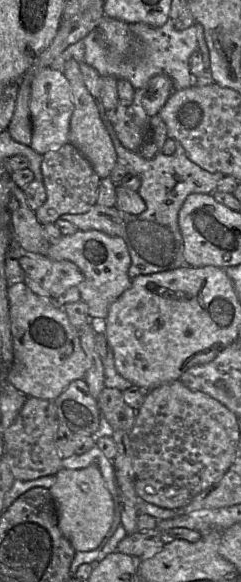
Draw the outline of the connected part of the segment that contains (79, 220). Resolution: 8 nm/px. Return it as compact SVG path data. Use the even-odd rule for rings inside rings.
M97 100L98 110L100 112L101 120L105 128L109 131L108 134L114 145L117 162L123 165L127 173L136 175L141 179L141 185L138 189L138 193L146 204L146 209L140 214L130 214L124 211L120 211L115 207L106 207L99 204L95 204L87 213L84 214L63 214L60 216L60 219L69 221L72 223L78 230L87 231L87 230L97 230L101 231L110 236L121 237L126 245L131 258L131 265L128 270L128 275L131 279L139 275L149 275L153 273L169 271L177 269L183 266L189 266L185 264L184 260L184 245L182 235L178 226L178 213L185 201L185 199L193 193L202 193L202 194L212 194L217 186L217 183L224 176L222 173L210 173L206 170L203 170L198 165L190 161L183 149L182 145L175 140L175 152L170 155L164 155L161 151L157 153L151 159L145 159L138 154L138 152L133 152L127 150L120 140L117 137L117 134L114 130L114 126L107 117L106 109Z

